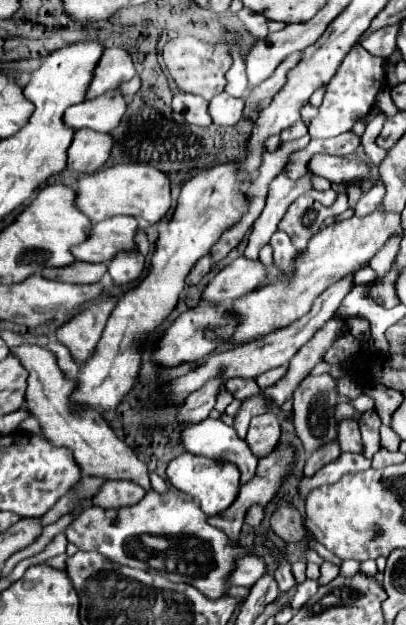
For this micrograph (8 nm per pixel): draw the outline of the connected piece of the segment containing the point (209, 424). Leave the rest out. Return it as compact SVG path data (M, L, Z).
M205 418L199 424L185 428L181 436L187 452L237 464L237 468L241 470L241 484L253 478L257 468L257 456L251 452L249 444L241 440L235 430L221 420Z

